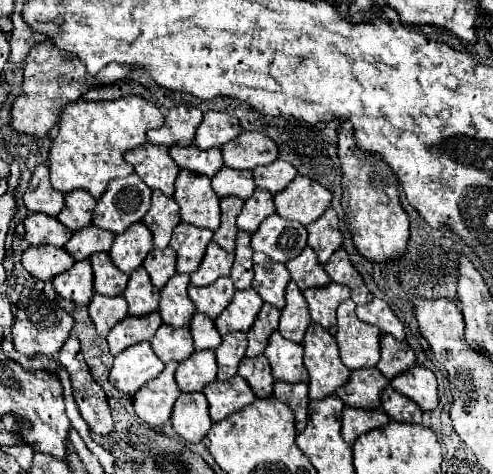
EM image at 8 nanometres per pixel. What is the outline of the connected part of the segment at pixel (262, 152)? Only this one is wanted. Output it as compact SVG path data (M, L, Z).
M242 131L236 141L222 145L222 157L224 165L232 169L254 169L276 161L278 147L270 137L258 131Z

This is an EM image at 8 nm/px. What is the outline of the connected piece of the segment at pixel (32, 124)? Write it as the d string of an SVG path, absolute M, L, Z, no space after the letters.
M42 41L34 45L24 59L24 81L22 81L22 93L14 99L10 107L10 127L16 133L32 135L32 137L44 137L58 121L58 111L78 101L86 91L90 89L90 75L86 73L86 67L74 57L62 57L50 41Z

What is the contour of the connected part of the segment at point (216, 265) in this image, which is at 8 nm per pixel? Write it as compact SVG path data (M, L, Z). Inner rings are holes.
M210 241L206 247L206 253L204 253L204 259L202 259L198 271L190 275L190 281L194 285L210 285L218 277L230 275L232 263L234 263L234 253L228 253L222 247L218 247L214 241Z

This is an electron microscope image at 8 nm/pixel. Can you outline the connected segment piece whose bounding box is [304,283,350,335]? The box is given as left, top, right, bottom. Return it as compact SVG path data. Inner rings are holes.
M328 283L326 287L312 287L304 291L304 297L310 307L310 317L314 323L336 333L336 307L350 299L350 289L346 285Z

